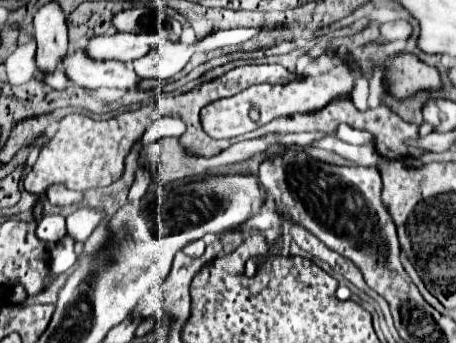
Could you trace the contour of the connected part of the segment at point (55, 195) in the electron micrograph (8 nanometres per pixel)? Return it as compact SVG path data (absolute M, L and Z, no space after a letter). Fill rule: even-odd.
M52 185L52 187L48 189L46 197L48 197L48 201L50 201L52 205L70 205L70 203L76 203L76 201L80 201L82 193L70 191L70 189L66 189L66 187L60 187L60 185Z

